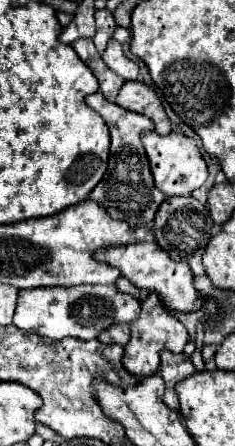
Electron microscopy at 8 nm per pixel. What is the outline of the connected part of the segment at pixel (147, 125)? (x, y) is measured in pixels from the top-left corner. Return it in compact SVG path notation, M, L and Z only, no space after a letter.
M100 91L88 95L86 103L104 117L104 121L106 121L106 125L110 129L110 137L112 137L106 175L90 191L88 199L96 201L100 207L104 207L106 213L112 219L124 221L132 229L136 229L140 225L152 225L154 213L158 211L160 203L164 201L164 195L154 185L154 179L152 179L152 173L150 173L150 165L148 165L148 157L146 157L144 147L140 143L140 135L144 131L152 131L154 123L150 119L146 119L144 115L138 115L134 111L126 111L126 109L118 107L116 103L106 101Z

